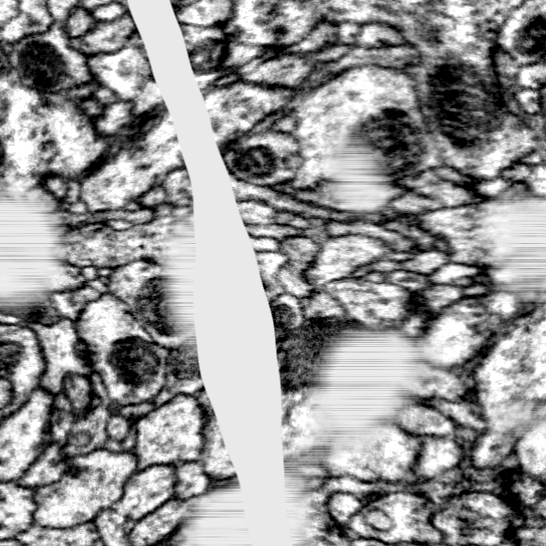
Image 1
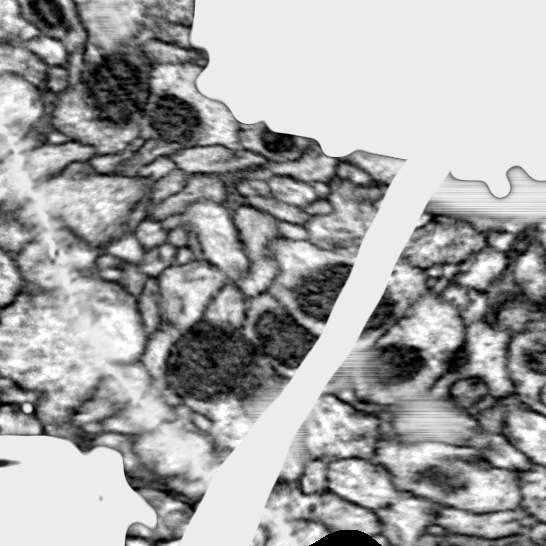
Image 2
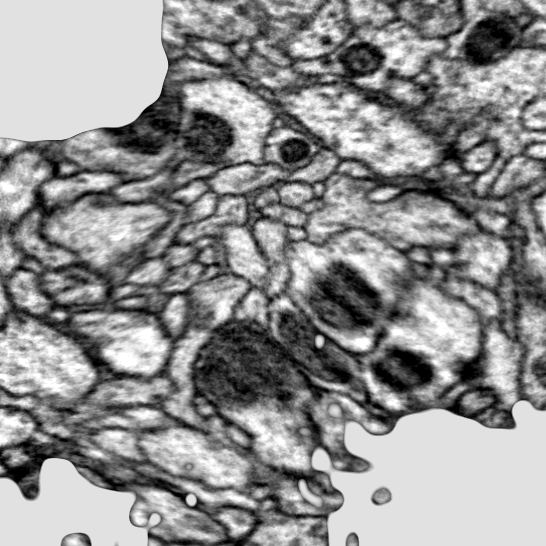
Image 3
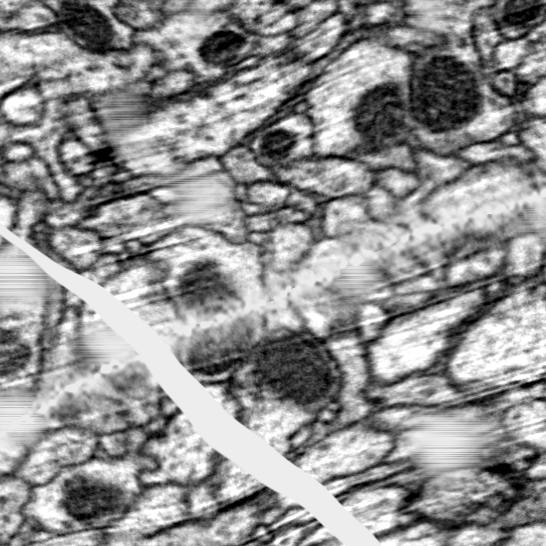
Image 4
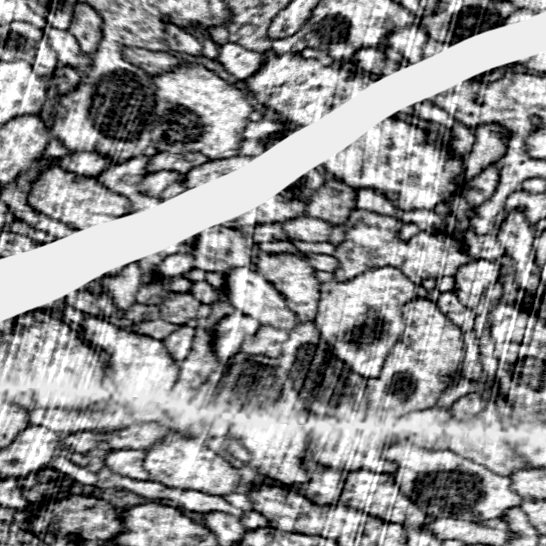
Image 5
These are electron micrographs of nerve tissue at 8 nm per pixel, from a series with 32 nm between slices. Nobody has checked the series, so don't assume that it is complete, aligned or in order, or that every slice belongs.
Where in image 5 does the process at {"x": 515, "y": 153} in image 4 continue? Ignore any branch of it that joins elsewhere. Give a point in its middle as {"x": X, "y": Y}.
{"x": 88, "y": 164}

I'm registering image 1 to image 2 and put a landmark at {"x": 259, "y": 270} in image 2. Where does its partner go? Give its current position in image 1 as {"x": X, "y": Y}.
{"x": 291, "y": 277}

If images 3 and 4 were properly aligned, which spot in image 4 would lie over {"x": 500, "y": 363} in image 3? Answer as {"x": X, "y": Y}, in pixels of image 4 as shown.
{"x": 62, "y": 352}

